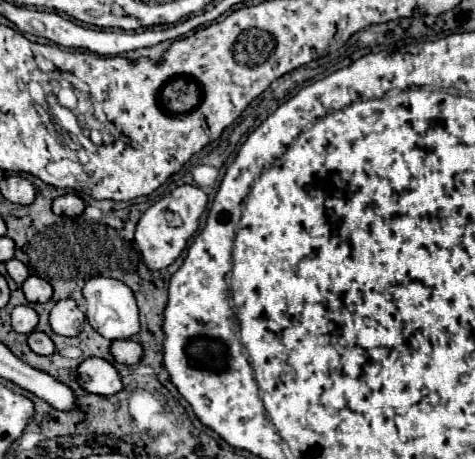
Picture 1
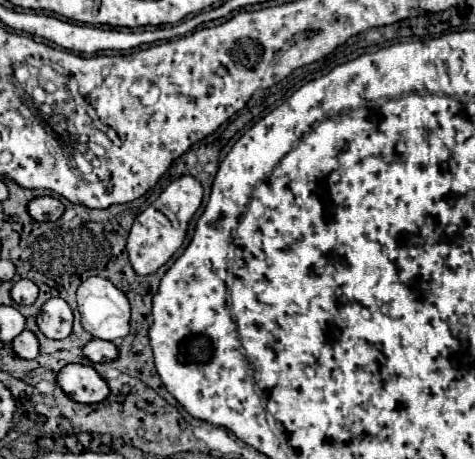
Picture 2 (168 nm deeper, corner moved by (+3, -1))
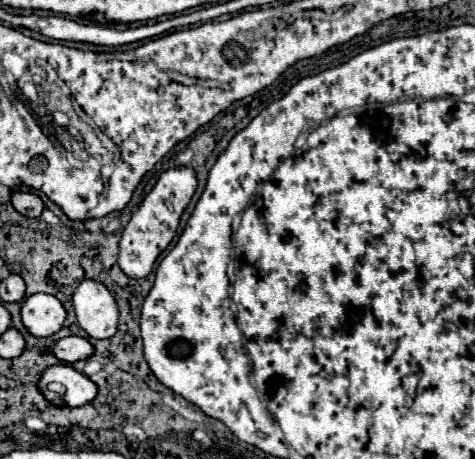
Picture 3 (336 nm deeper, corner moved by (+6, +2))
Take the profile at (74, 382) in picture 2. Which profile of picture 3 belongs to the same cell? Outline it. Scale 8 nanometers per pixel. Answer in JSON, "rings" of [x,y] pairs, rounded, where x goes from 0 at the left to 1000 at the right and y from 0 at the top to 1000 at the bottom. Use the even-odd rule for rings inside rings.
{"rings":[[[118,793],[118,797],[105,797],[84,832],[80,832],[80,845],[88,850],[88,858],[118,885],[177,885],[185,876],[194,876],[206,858],[206,841],[173,810],[164,810],[160,802],[152,802],[147,793]],[[109,832],[126,832],[139,854],[135,858],[122,858],[122,854],[109,854],[101,850],[101,837]]]}

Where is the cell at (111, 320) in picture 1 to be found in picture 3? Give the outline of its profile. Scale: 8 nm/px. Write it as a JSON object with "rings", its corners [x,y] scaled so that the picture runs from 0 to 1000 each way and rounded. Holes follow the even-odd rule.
{"rings":[[[177,610],[156,636],[164,706],[194,736],[236,736],[248,719],[248,662],[206,610]]]}

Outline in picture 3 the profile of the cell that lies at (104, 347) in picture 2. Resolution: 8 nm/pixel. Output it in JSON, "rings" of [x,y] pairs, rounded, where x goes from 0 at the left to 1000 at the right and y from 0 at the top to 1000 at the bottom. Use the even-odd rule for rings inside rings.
{"rings":[[[143,732],[122,741],[114,754],[105,754],[105,767],[131,784],[131,789],[164,789],[164,784],[185,784],[198,771],[198,754],[168,732]]]}

